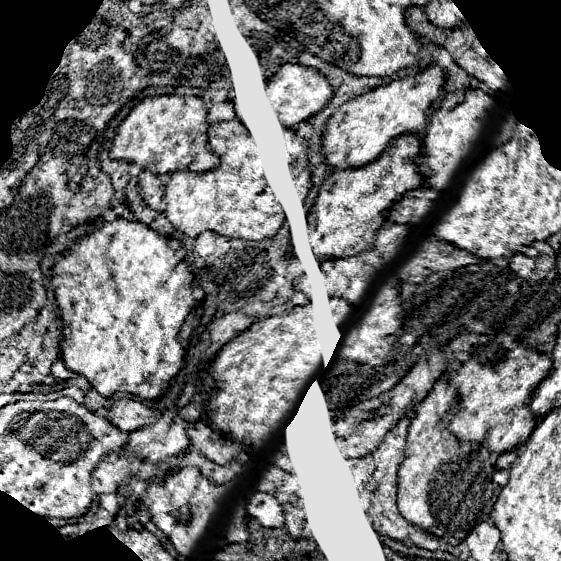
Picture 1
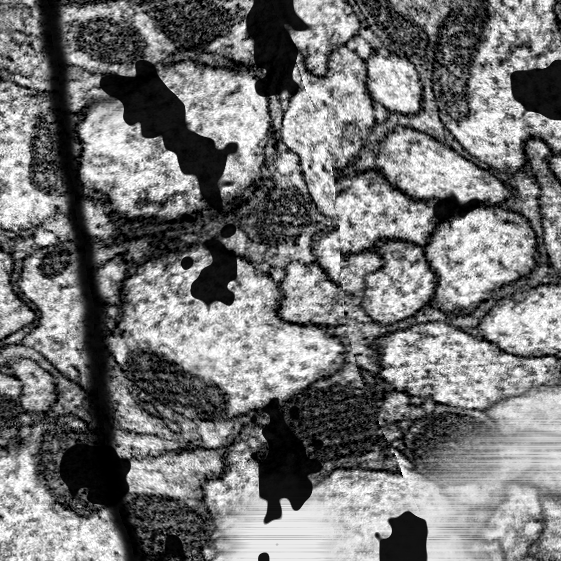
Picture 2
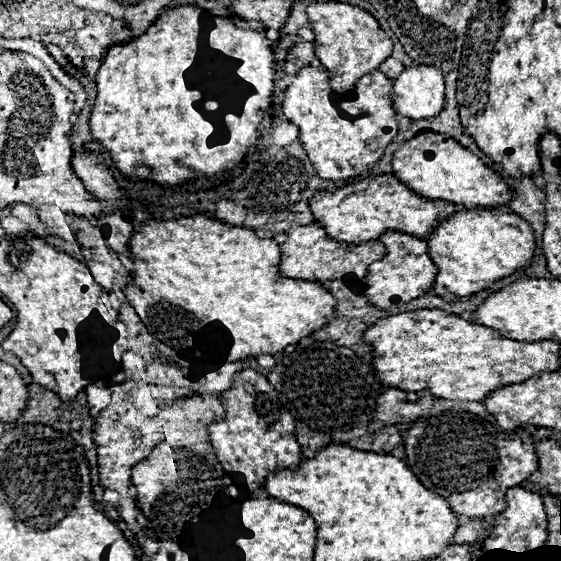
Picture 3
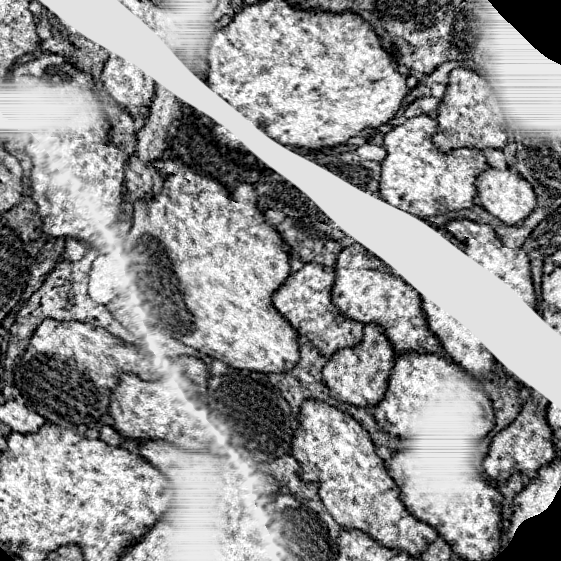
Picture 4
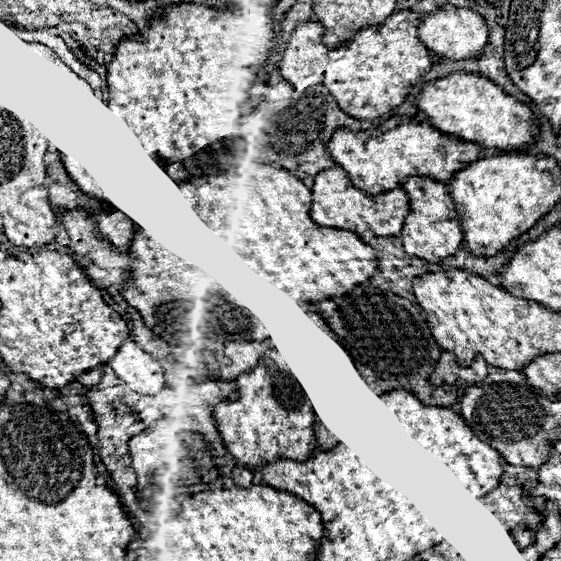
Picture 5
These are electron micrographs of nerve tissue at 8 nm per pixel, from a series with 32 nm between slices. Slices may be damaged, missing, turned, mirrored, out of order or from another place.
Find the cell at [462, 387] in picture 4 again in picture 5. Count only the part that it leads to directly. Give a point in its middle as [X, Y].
[495, 199]

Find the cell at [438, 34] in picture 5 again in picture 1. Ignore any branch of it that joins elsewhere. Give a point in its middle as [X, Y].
[296, 93]

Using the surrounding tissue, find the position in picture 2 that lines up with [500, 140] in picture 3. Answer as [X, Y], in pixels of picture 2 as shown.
[486, 145]

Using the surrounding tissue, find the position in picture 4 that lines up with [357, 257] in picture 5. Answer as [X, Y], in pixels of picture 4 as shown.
[278, 350]

